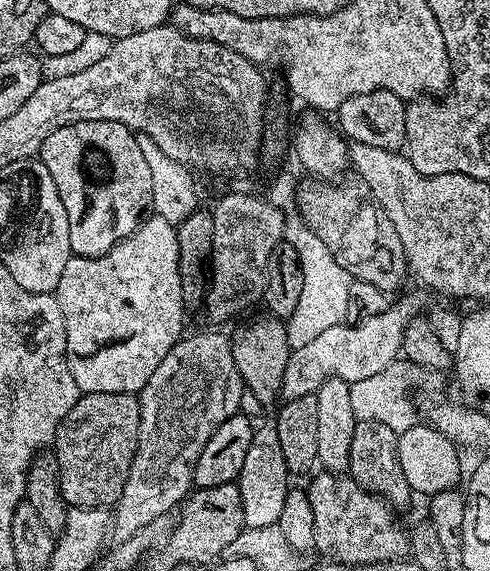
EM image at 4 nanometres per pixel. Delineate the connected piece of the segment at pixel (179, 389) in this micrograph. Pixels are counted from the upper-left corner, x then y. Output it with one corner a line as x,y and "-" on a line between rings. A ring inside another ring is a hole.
220,333
188,336
181,336
138,394
138,443
130,475
126,475
126,487
122,487
122,495
114,507
117,538
134,535
160,517
168,517
171,509
188,497
193,488
192,468
198,463
198,455
202,455
202,447
210,443
210,435
226,419
241,412
246,388
232,358
231,340

